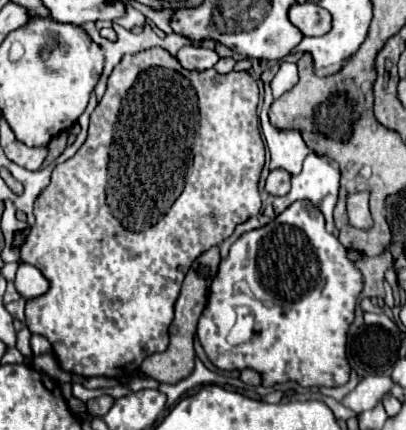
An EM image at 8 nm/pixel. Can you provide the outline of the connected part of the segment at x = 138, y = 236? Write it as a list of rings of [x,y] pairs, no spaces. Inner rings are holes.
[[[149,48],[131,56],[123,56],[121,62],[113,68],[111,78],[107,80],[105,96],[91,114],[87,140],[75,152],[75,156],[55,166],[49,186],[35,200],[35,224],[21,246],[21,260],[39,268],[51,282],[47,294],[27,300],[25,324],[33,334],[41,334],[51,342],[53,354],[65,372],[73,372],[85,378],[123,378],[139,372],[141,362],[147,356],[153,352],[163,352],[169,346],[173,306],[189,266],[205,250],[227,240],[237,224],[247,222],[261,208],[257,184],[265,164],[265,144],[259,134],[257,102],[259,88],[249,72],[191,72],[181,68],[177,58],[171,56],[165,48]],[[149,66],[169,66],[171,70],[181,70],[181,74],[193,82],[199,98],[201,126],[197,132],[197,142],[193,146],[193,166],[189,170],[189,178],[185,178],[185,192],[181,192],[181,198],[177,198],[177,202],[173,202],[167,212],[159,208],[163,206],[163,194],[159,194],[161,188],[155,188],[153,198],[145,200],[139,210],[135,206],[129,208],[129,212],[123,212],[121,224],[111,214],[109,206],[105,206],[105,166],[109,164],[113,124],[117,120],[121,102],[139,72],[147,70]]]

